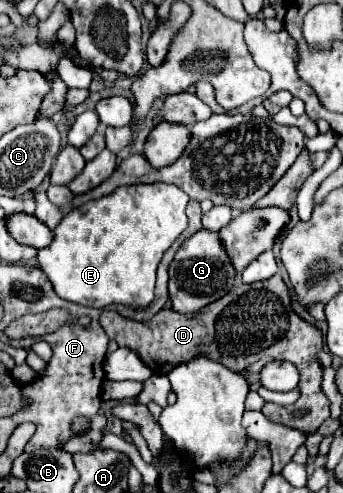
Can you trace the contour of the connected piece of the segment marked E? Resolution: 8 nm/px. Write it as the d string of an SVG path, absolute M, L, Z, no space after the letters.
M138 184L138 186L120 186L112 194L88 200L86 204L70 210L62 222L54 230L54 242L38 250L40 270L48 276L54 286L54 292L82 306L104 308L108 304L122 304L132 310L148 310L154 300L154 284L156 284L156 268L164 256L164 252L174 244L174 240L188 226L186 218L186 192L172 184Z

